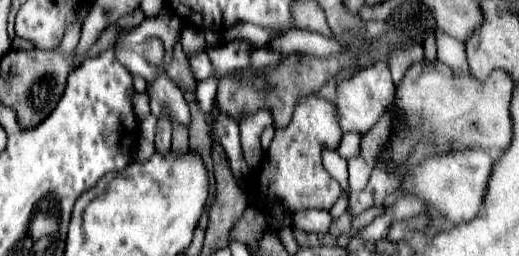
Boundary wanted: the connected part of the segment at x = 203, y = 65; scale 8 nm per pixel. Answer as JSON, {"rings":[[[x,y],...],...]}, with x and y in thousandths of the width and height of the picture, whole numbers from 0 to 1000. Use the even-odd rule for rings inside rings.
{"rings":[[[395,203],[376,211],[364,242],[368,242],[368,273],[372,273],[380,313],[395,313],[395,305],[403,305],[410,289],[410,258],[407,258],[407,242],[403,242]]]}

